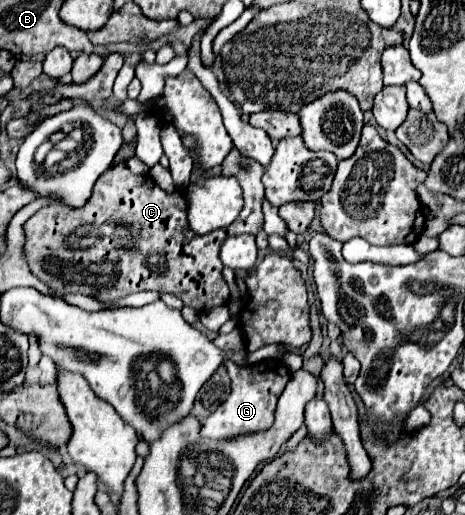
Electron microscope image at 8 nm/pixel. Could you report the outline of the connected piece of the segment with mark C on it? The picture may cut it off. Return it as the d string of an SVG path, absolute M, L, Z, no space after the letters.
M236 148L228 152L222 164L224 176L240 178L243 190L244 205L240 216L226 228L208 232L204 236L194 234L188 228L188 192L186 188L176 188L174 192L164 192L150 174L132 174L126 164L116 164L108 172L100 176L96 188L92 192L92 200L84 204L84 208L68 208L68 204L48 204L38 210L24 224L24 258L30 266L30 272L42 280L48 288L58 294L86 294L96 298L98 302L110 304L120 298L126 298L140 290L156 290L178 296L186 306L204 312L216 306L224 306L230 298L228 284L222 276L222 260L220 260L220 244L234 234L258 234L262 230L262 201L264 185L262 176L265 168L256 160L248 160L240 156Z

